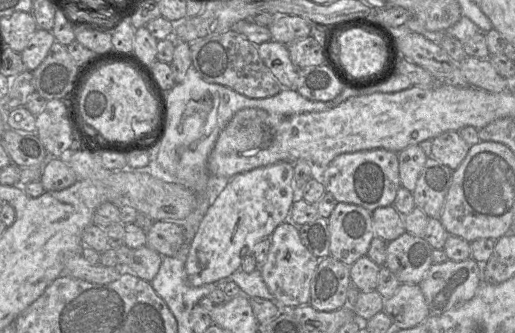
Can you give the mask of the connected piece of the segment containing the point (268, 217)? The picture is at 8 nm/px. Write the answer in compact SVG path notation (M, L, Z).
M278 162L239 173L228 181L221 193L209 206L189 245L185 272L187 281L191 286L200 287L229 277L239 270L245 256L253 255L255 245L262 239L270 237L275 228L285 221L294 203L293 175L293 163Z

